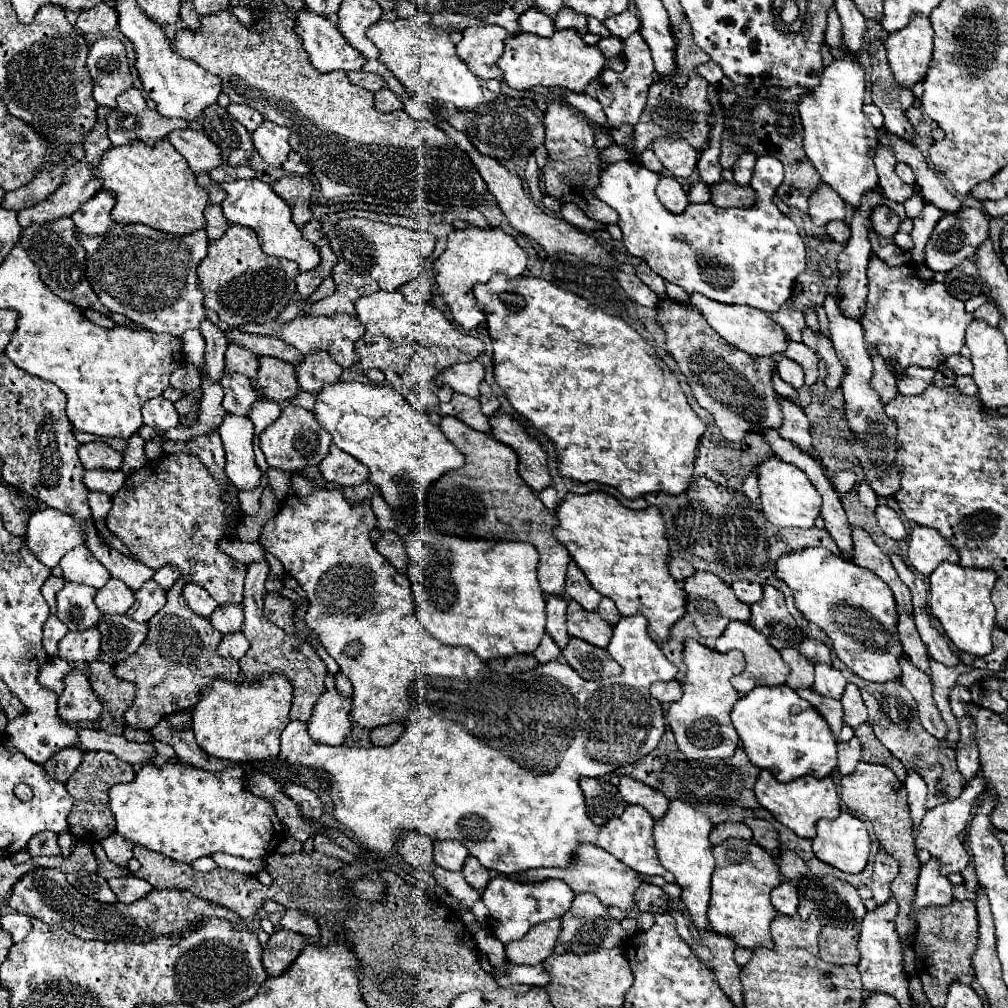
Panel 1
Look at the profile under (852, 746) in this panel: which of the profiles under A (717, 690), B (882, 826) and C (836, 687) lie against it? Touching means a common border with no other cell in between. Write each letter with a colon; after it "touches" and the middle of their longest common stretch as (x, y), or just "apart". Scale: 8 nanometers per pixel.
A: apart
B: touches (853, 771)
C: apart

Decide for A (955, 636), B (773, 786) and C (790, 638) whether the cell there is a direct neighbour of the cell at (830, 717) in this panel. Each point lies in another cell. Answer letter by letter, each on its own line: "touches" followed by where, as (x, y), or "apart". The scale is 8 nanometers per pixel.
A: apart
B: apart
C: apart

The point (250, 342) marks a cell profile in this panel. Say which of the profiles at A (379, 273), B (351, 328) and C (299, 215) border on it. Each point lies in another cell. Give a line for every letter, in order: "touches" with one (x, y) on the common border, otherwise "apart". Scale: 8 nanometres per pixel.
A: apart
B: touches (275, 336)
C: apart

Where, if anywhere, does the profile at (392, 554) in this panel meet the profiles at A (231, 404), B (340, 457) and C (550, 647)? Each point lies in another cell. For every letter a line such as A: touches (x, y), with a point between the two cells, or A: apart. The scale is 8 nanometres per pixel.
A: apart
B: apart
C: apart

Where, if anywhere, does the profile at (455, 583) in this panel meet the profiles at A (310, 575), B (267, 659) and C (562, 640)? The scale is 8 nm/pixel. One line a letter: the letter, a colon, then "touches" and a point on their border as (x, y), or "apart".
A: touches (431, 634)
B: apart
C: touches (545, 614)

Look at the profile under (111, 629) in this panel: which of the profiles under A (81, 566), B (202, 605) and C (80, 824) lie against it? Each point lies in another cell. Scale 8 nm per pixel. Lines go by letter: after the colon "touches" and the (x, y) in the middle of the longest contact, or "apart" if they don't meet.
A: apart
B: apart
C: apart

